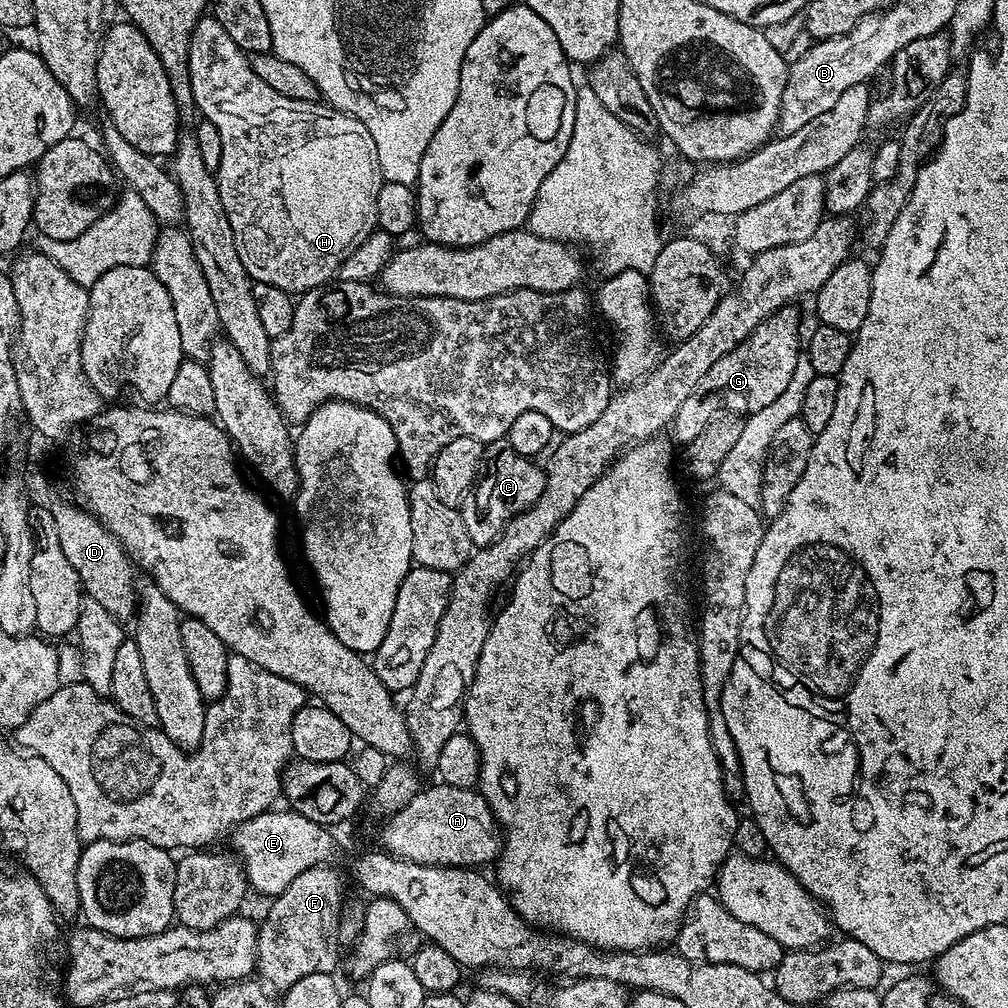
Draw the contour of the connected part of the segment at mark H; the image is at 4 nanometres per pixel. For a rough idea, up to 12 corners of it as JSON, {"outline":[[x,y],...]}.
{"outline":[[215,15],[188,47],[257,284],[321,288],[377,229],[358,118],[278,94]]}

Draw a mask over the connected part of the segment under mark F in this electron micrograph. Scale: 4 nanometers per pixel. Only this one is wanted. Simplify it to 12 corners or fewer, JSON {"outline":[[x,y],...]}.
{"outline":[[332,866],[298,874],[256,933],[265,985],[337,971],[343,892]]}

